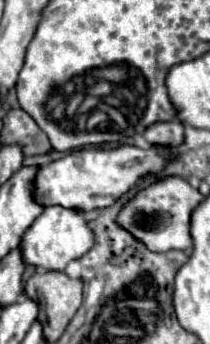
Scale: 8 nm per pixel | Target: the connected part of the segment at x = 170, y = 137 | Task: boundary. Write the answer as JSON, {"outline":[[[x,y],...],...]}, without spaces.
{"outline":[[[165,121],[165,123],[155,123],[149,129],[145,129],[143,137],[149,141],[149,145],[177,149],[185,141],[185,129],[179,121]]]}

